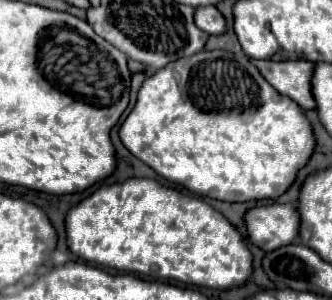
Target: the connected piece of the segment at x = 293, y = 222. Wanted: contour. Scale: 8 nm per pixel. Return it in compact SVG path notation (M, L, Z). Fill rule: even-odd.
M269 204L247 212L247 236L265 252L297 240L301 216L293 204Z

